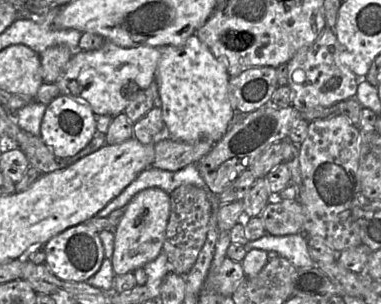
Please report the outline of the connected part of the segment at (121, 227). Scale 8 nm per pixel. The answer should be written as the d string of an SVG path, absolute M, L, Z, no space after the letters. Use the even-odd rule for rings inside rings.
M147 188L137 193L124 208L121 221L114 229L114 252L111 257L115 275L133 272L153 261L163 251L170 215L170 195L160 188Z

